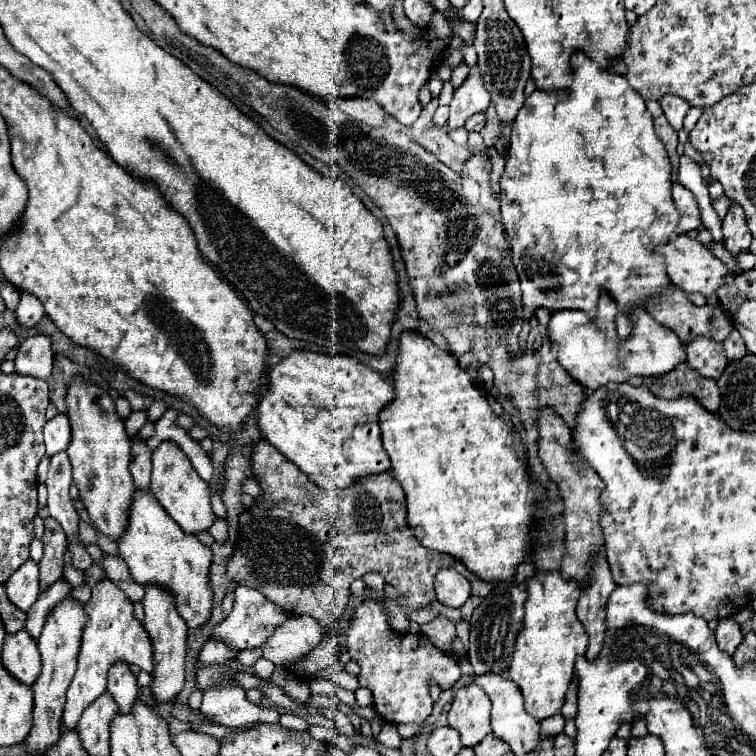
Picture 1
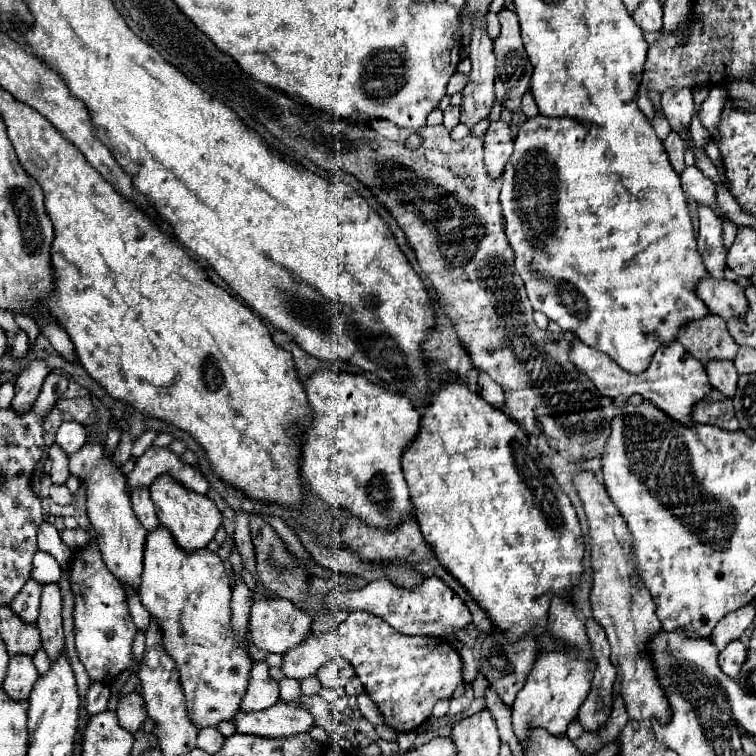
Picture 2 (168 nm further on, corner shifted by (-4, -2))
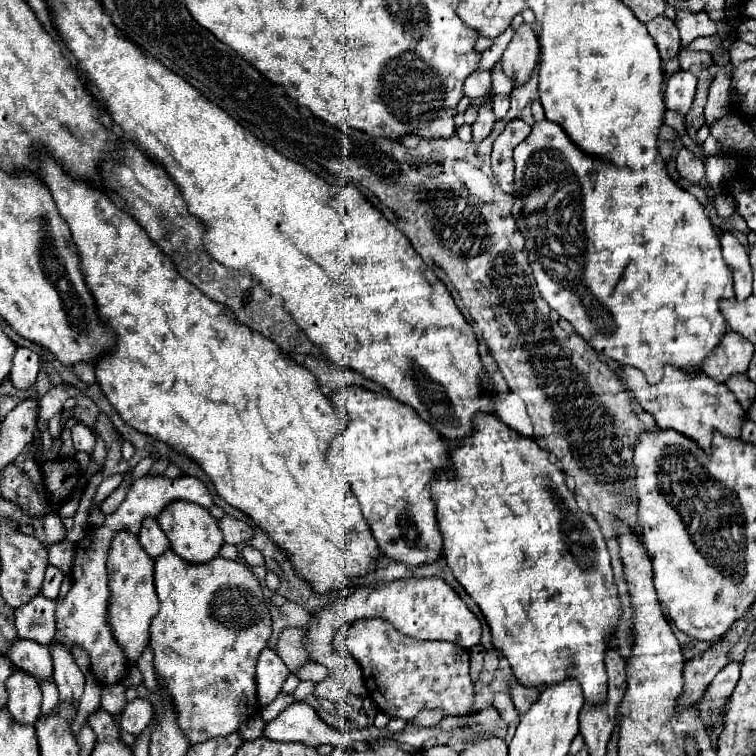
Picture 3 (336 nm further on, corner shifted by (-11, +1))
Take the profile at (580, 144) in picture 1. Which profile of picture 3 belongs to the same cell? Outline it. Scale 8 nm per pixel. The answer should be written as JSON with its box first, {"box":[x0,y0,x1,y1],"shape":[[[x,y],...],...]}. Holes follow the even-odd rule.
{"box":[513,120,735,384],"shape":[[[541,120],[535,122],[535,126],[531,128],[531,134],[527,136],[527,140],[523,140],[517,148],[515,148],[515,202],[513,202],[513,218],[519,226],[519,232],[525,238],[525,250],[529,254],[529,266],[533,270],[537,288],[541,298],[549,304],[551,310],[557,310],[561,318],[565,318],[577,334],[581,334],[597,352],[605,354],[607,358],[619,362],[619,364],[627,364],[633,368],[639,368],[645,378],[655,384],[663,378],[663,366],[665,364],[673,364],[685,370],[701,370],[701,362],[705,356],[711,354],[711,350],[715,348],[715,342],[721,340],[723,332],[727,330],[727,322],[721,316],[717,302],[721,298],[735,298],[733,296],[733,280],[731,280],[731,270],[727,268],[727,264],[723,262],[721,256],[721,248],[719,248],[719,236],[713,228],[713,224],[709,222],[705,208],[699,204],[699,200],[683,190],[667,172],[667,164],[661,158],[661,154],[655,154],[653,164],[639,168],[631,168],[631,166],[617,166],[613,162],[607,162],[599,156],[591,156],[585,154],[581,148],[577,148],[575,142],[571,142],[571,138],[567,136],[567,132],[551,122],[551,120]]]}

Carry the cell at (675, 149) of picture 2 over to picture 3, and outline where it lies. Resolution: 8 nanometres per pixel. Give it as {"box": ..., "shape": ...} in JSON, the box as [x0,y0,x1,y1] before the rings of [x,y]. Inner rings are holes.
{"box":[677,148,705,184],"shape":[[[681,148],[679,154],[677,154],[677,170],[683,178],[687,178],[689,182],[697,184],[699,180],[703,180],[705,176],[705,166],[699,158],[693,156],[693,152],[689,148]]]}

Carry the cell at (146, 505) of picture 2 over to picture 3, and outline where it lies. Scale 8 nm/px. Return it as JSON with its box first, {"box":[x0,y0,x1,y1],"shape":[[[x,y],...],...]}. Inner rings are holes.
{"box":[139,516,169,558],"shape":[[[147,516],[143,520],[141,530],[139,530],[139,542],[143,544],[143,548],[147,550],[147,554],[151,558],[157,558],[161,552],[165,552],[169,548],[169,540],[153,516]]]}

